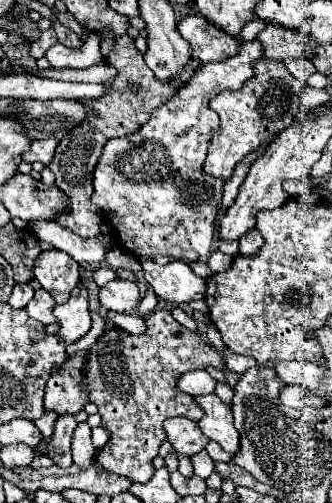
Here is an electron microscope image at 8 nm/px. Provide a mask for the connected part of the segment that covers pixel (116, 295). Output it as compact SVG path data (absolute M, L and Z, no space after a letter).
M114 279L100 289L100 303L104 309L130 313L138 301L140 301L140 289L136 281L130 279Z

